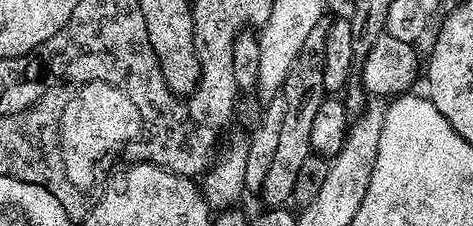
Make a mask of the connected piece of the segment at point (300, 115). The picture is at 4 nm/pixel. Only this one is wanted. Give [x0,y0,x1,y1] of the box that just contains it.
[258,20,329,207]

